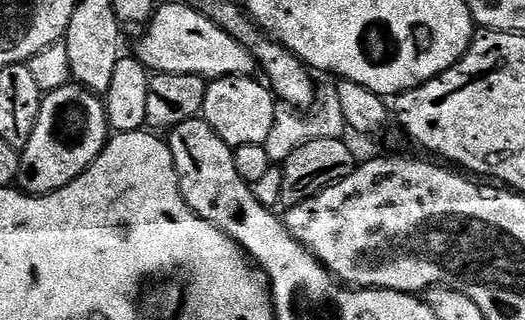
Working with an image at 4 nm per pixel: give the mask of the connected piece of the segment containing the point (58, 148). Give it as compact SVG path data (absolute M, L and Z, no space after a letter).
M73 82L60 86L58 90L45 93L42 97L40 114L36 118L36 126L25 148L21 149L22 161L17 187L27 192L29 196L43 196L68 186L68 182L72 182L77 176L84 174L84 170L88 170L90 163L102 153L111 135L112 129L106 117L106 106L99 93L90 92L82 84Z

